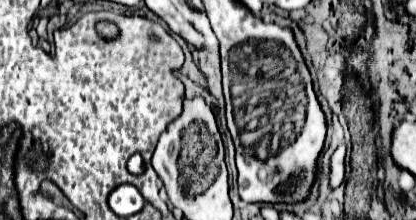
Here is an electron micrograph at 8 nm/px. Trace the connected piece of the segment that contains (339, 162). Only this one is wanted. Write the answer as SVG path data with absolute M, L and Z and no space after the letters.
M341 143L333 155L331 155L331 163L329 163L329 185L331 189L339 187L345 181L345 143Z

